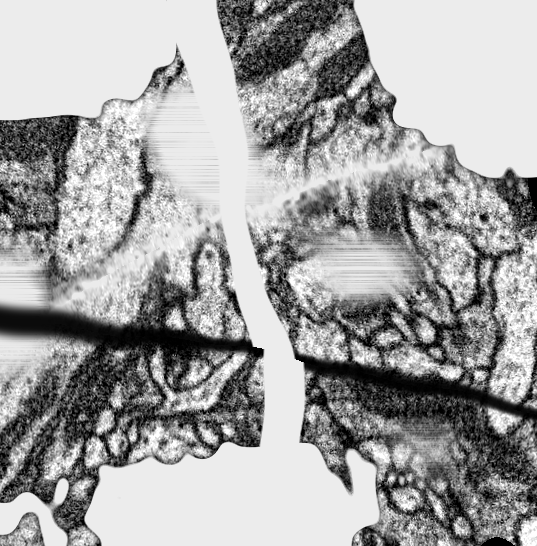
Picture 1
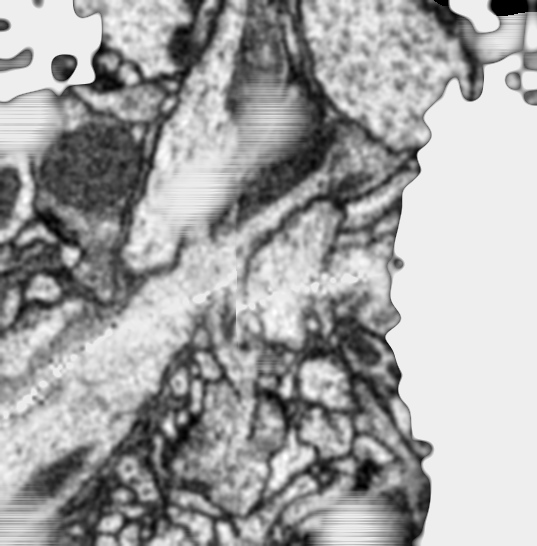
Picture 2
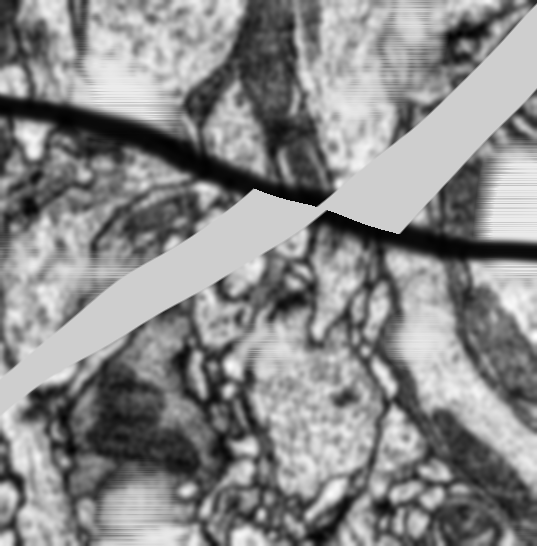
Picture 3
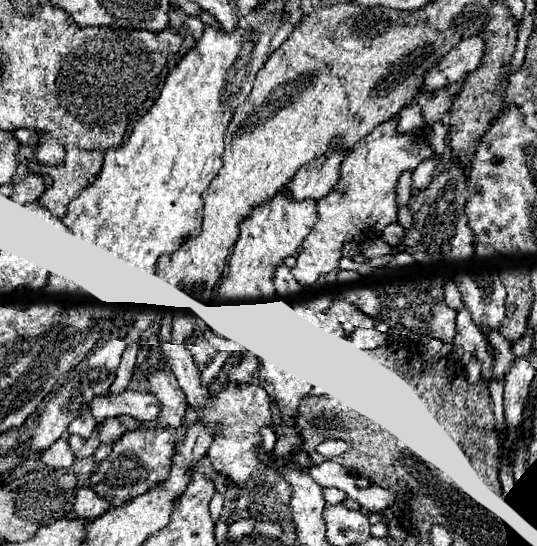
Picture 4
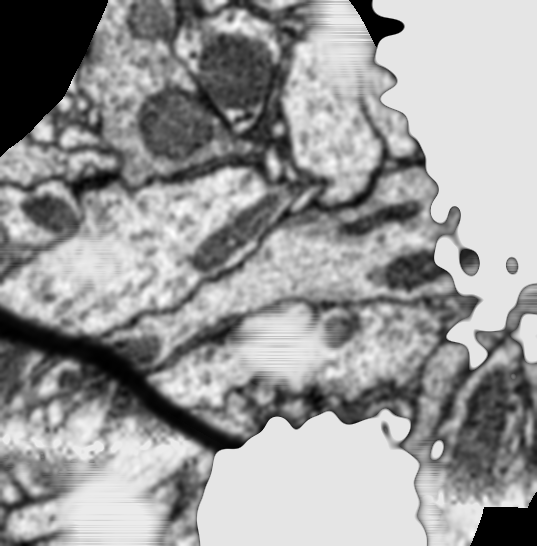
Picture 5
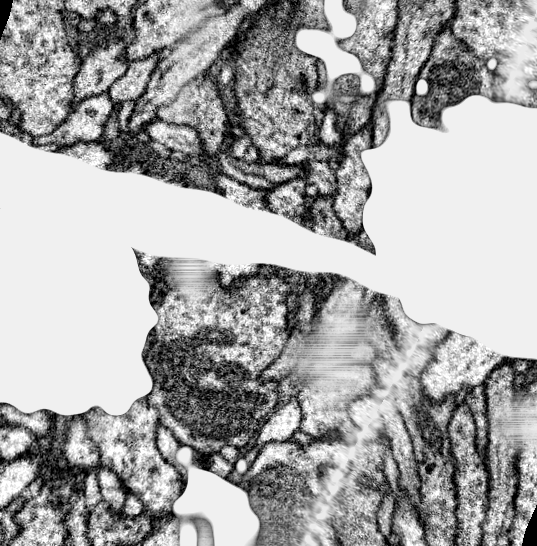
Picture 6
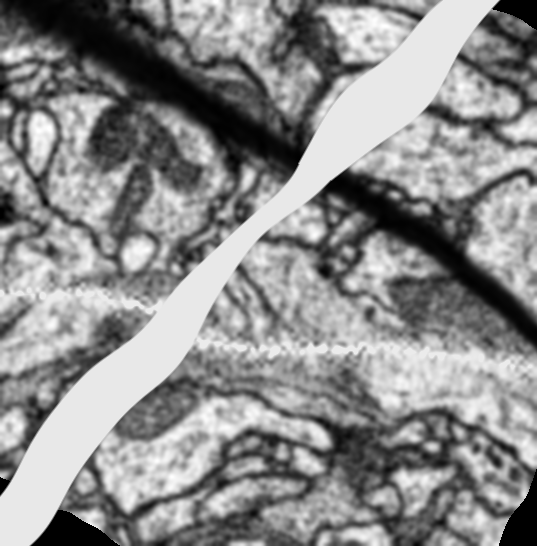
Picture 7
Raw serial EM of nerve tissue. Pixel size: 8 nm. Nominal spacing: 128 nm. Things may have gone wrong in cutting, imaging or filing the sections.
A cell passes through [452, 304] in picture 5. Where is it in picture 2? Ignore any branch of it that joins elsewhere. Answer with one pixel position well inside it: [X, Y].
[393, 219]

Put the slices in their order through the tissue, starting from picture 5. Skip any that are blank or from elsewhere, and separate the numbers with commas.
5, 4, 1, 2, 3, 7, 6

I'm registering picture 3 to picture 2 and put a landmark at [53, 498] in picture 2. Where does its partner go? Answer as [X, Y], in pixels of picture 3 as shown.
[469, 474]

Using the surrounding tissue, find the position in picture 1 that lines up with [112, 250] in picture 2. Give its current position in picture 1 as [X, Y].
[59, 198]

